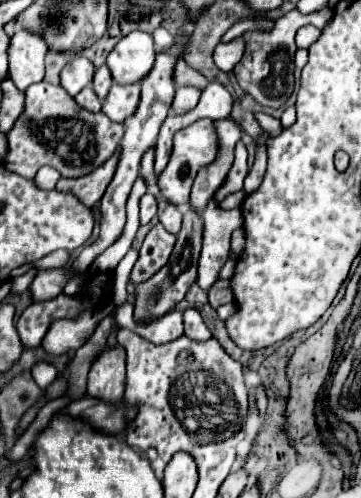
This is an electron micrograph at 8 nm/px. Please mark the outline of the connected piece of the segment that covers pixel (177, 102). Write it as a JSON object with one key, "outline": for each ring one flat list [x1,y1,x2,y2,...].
{"outline":[[189,86,177,88,175,100,173,100,173,112,175,114,185,114,185,112,193,110,199,102,199,96,201,96,201,92,197,88,189,88]]}

